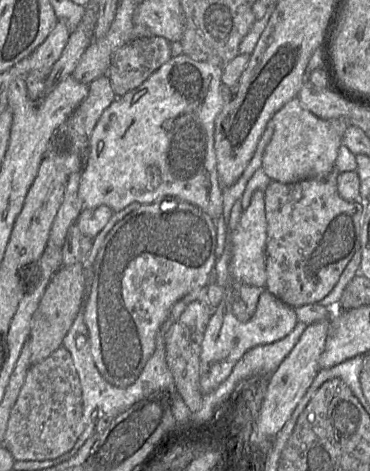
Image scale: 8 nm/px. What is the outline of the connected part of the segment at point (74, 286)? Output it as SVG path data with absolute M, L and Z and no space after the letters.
M83 263L62 266L51 278L33 316L29 344L31 365L49 357L62 346L63 339L72 326L81 306L85 290L85 269Z

